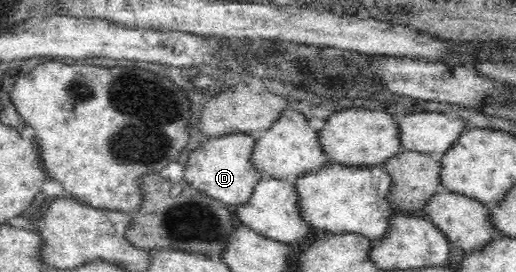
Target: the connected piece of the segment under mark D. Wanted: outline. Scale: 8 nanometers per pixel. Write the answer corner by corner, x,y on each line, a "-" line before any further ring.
255,132
223,134
219,138
204,139
201,146
189,153
189,159
184,166
183,182
229,206
239,206
247,202
256,183
261,179
251,165
251,151
259,138
260,133

